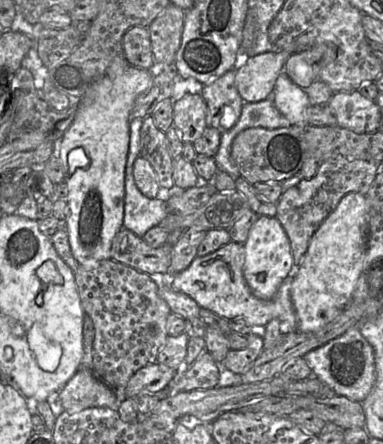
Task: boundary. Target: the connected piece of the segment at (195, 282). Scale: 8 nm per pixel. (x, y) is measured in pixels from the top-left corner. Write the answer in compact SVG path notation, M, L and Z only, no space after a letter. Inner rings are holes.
M230 241L212 253L195 257L185 270L168 275L168 283L173 290L185 293L194 299L200 307L229 320L242 317L255 330L262 330L269 321L277 318L280 321L281 334L297 331L297 316L290 295L293 277L298 270L294 265L294 259L289 275L270 300L259 299L251 292L243 275L244 261L244 244Z

